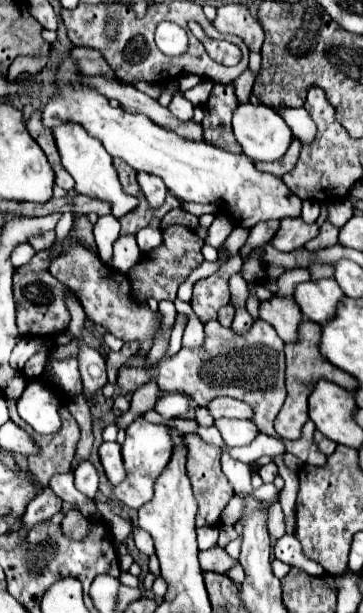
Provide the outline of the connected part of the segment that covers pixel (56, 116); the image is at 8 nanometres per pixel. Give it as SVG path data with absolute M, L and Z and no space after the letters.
M67 54L55 74L55 94L43 106L43 124L55 128L61 124L81 124L93 138L101 140L111 156L119 156L137 172L149 172L167 184L185 202L217 204L219 212L225 212L237 226L253 228L263 220L281 220L301 214L301 200L287 190L281 178L259 172L245 154L231 154L223 148L205 142L191 142L179 138L171 130L159 128L143 114L129 114L123 108L113 108L103 94L83 84L83 72L77 60Z

